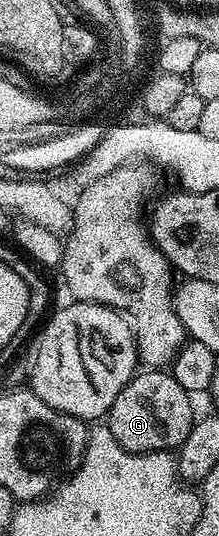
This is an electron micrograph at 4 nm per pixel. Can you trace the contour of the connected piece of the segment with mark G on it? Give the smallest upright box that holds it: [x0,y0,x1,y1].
[106,368,196,453]

